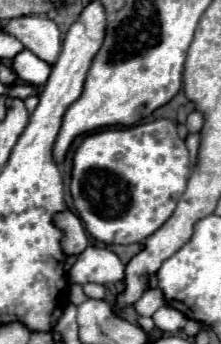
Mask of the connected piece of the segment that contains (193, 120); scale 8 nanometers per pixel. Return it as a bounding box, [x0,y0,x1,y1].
[186,110,204,133]

